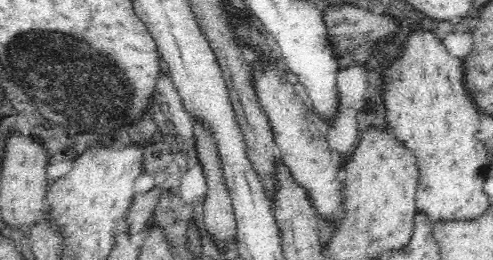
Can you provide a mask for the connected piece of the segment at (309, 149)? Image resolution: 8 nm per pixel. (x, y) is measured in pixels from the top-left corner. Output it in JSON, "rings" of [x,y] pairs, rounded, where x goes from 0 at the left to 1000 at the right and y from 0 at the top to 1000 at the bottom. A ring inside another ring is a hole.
{"rings":[[[566,262],[515,288],[523,377],[542,431],[558,542],[568,573],[570,615],[588,650],[596,685],[619,727],[629,727],[637,762],[639,808],[655,838],[677,854],[690,831],[692,712],[684,688],[690,658],[690,588],[671,573],[663,546],[663,477],[619,404],[598,358],[598,327],[582,308],[582,288]]]}

